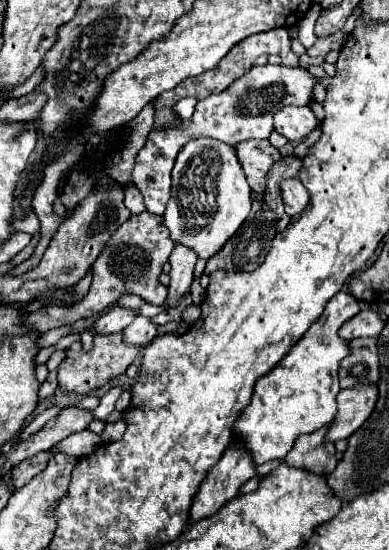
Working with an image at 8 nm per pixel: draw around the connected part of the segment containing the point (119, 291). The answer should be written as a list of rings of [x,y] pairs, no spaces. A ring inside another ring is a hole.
[[[149,212],[131,216],[127,222],[119,226],[119,230],[115,230],[99,258],[93,262],[93,282],[89,294],[81,302],[71,304],[67,308],[49,306],[31,312],[25,322],[41,332],[47,332],[51,328],[93,318],[103,310],[111,308],[123,294],[141,296],[149,304],[163,304],[167,298],[167,288],[159,282],[159,274],[163,272],[163,266],[169,260],[173,248],[175,244],[169,238],[169,230],[163,226],[163,216],[155,216]]]

